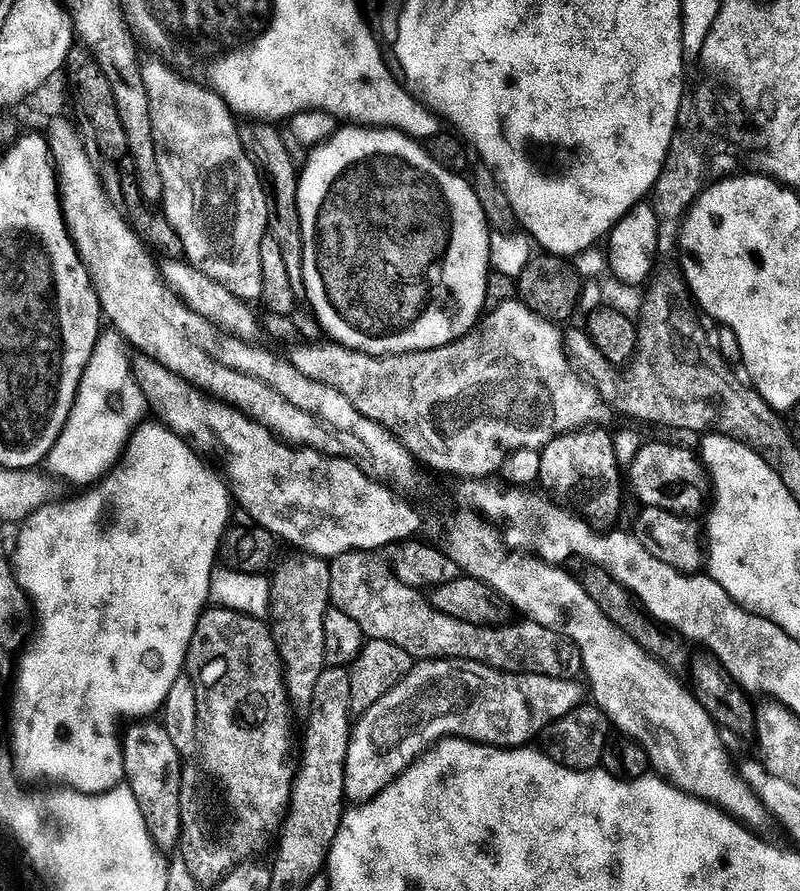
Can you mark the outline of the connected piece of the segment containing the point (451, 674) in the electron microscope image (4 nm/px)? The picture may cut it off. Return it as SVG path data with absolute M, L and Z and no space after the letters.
M423 660L414 666L403 675L400 683L359 717L353 727L357 732L380 732L380 736L388 736L406 722L406 710L412 710L416 716L422 712L432 716L436 710L436 714L440 712L444 718L448 714L450 718L452 714L456 720L460 718L462 732L468 734L468 740L473 743L496 750L520 748L533 743L535 737L537 739L550 725L575 712L588 698L587 685L566 676L501 672L471 661Z

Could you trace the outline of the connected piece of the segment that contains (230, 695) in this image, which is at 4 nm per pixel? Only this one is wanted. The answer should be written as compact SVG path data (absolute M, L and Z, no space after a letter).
M219 606L209 607L200 615L200 621L194 630L186 668L196 686L197 720L204 720L204 744L202 747L204 747L204 752L208 752L208 764L212 764L212 768L216 768L216 772L219 772L220 776L224 776L224 783L228 784L236 810L240 816L244 816L244 820L248 820L248 824L252 824L252 828L256 828L256 832L260 832L260 840L274 840L284 823L288 805L292 802L292 785L295 784L298 775L298 760L297 757L292 757L292 705L294 704L290 699L288 685L284 678L284 668L280 661L279 650L276 648L273 629L264 623L263 619L247 616L244 612L235 612Z

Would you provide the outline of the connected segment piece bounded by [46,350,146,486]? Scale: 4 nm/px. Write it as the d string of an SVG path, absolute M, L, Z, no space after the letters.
M106 350L103 356L103 364L86 368L84 373L88 375L88 388L92 392L108 392L110 399L100 400L100 408L92 408L92 400L76 400L80 408L72 407L76 416L70 414L64 433L47 458L47 471L61 481L92 486L103 480L120 463L130 441L137 435L136 427L144 420L146 401L127 357L112 350Z

